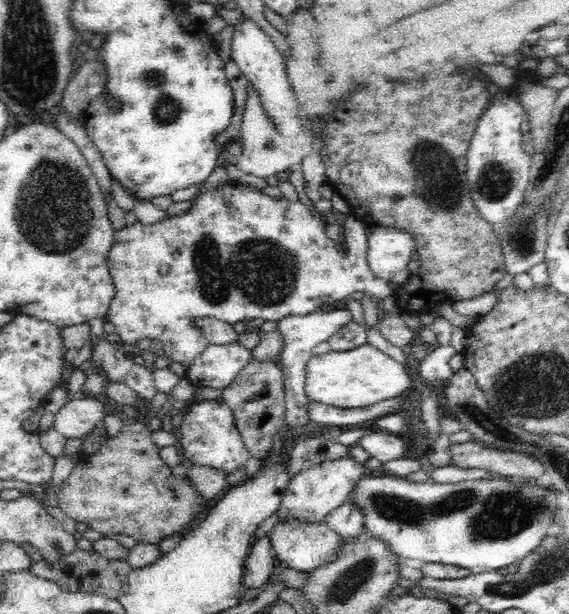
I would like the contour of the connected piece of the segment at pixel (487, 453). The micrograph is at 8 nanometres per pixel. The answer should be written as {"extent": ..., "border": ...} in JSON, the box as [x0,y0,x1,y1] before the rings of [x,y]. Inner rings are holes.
{"extent":[448,440,543,479],"border":[[[477,440],[448,446],[452,465],[459,468],[482,468],[495,476],[543,479],[542,462],[530,454],[484,447]]]}

